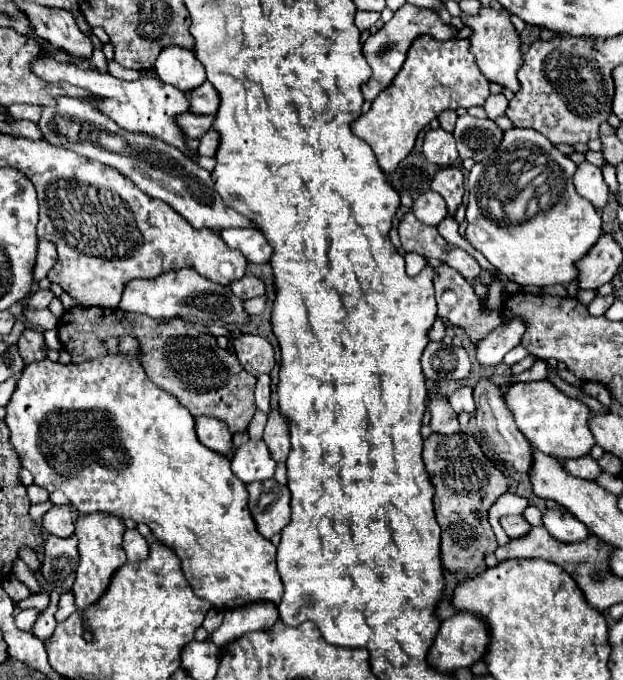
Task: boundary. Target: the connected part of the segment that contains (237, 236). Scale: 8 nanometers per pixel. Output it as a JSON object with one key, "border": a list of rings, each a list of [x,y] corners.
{"border":[[[226,228],[226,230],[220,230],[220,236],[230,248],[240,250],[248,258],[248,262],[254,262],[254,264],[270,262],[272,246],[268,244],[268,240],[258,228]]]}

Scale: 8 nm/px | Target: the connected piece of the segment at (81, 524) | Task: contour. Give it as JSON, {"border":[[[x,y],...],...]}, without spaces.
{"border":[[[86,514],[80,516],[76,522],[76,536],[78,536],[78,570],[76,570],[76,580],[72,586],[72,594],[76,598],[76,608],[84,612],[88,606],[92,606],[108,588],[112,574],[126,562],[126,554],[122,550],[122,534],[124,534],[124,524],[116,516],[108,514]]]}

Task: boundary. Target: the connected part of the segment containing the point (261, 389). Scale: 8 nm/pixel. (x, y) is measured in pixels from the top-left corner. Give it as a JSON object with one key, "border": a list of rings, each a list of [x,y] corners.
{"border":[[[262,374],[257,377],[256,382],[256,406],[262,412],[270,412],[270,397],[271,397],[271,379],[268,374]]]}

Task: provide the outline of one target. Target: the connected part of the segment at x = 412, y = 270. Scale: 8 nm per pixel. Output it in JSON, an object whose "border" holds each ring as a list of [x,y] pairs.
{"border":[[[408,252],[404,256],[404,260],[406,260],[406,272],[408,272],[408,276],[416,276],[426,266],[426,258],[420,256],[420,254],[416,254],[416,252]]]}

